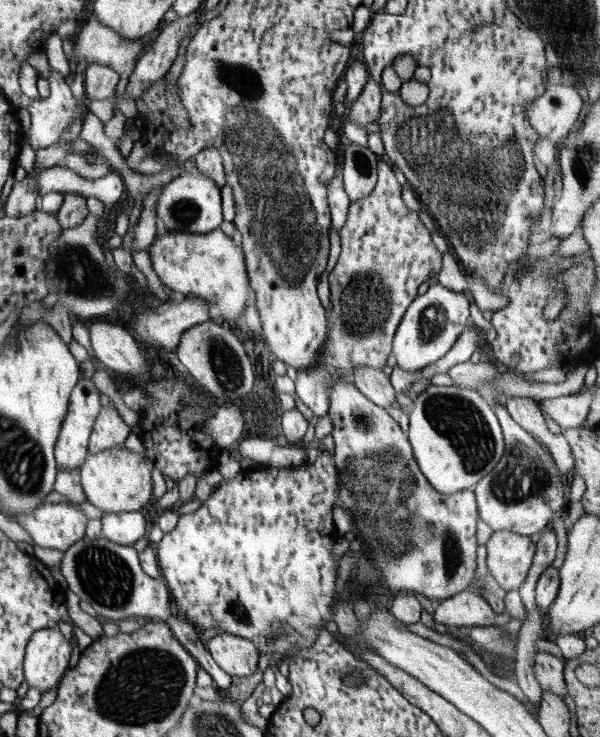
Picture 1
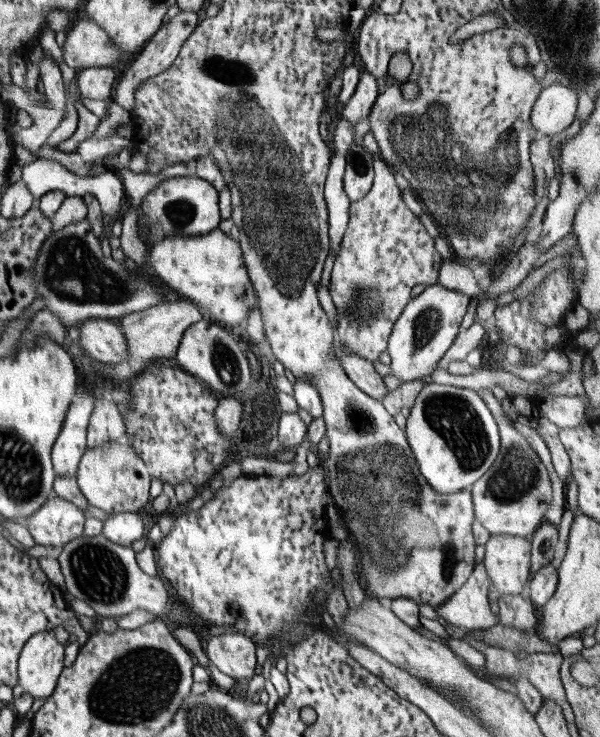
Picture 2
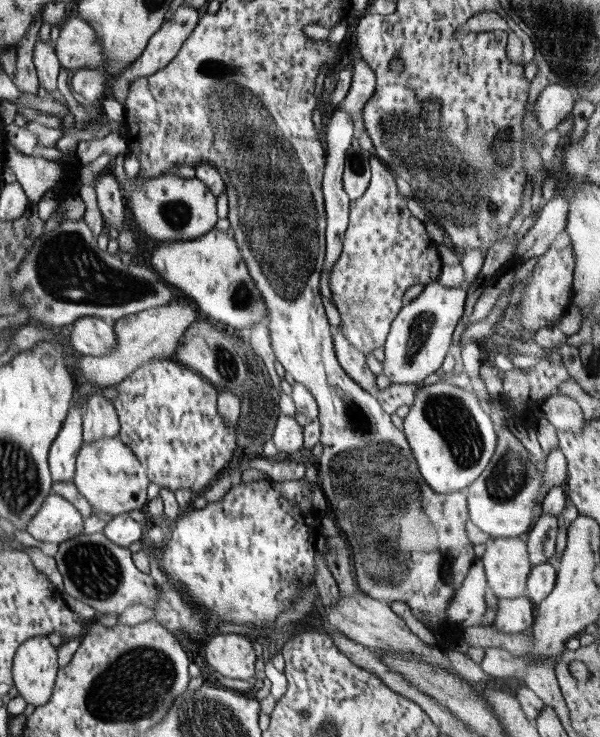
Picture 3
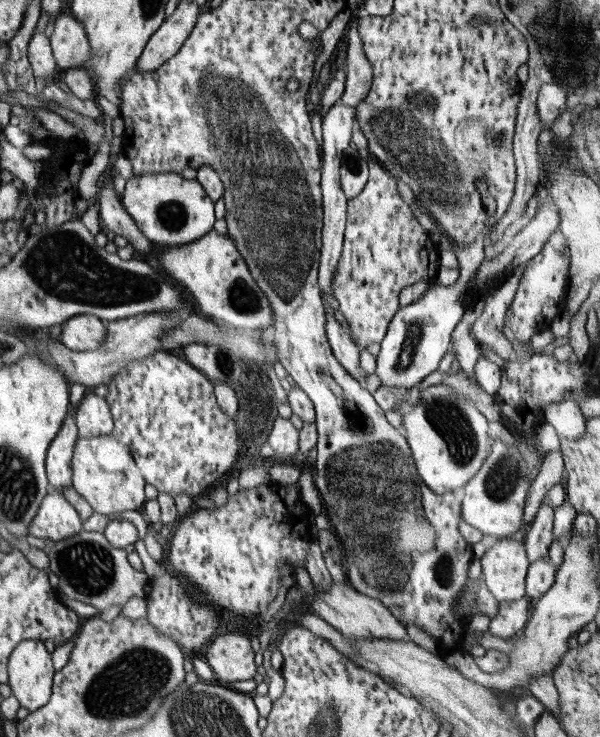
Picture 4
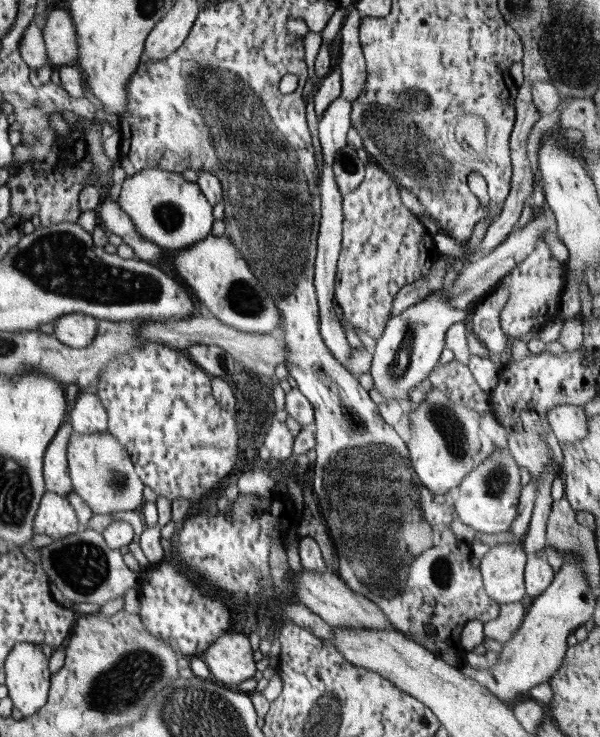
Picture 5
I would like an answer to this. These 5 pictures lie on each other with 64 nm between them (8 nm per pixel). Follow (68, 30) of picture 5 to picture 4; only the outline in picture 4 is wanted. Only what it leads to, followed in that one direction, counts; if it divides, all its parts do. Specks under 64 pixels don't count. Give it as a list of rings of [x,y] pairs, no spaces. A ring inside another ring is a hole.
[[[68,14],[53,19],[54,32],[49,38],[56,65],[63,71],[85,68],[89,63],[89,43],[83,27]]]

